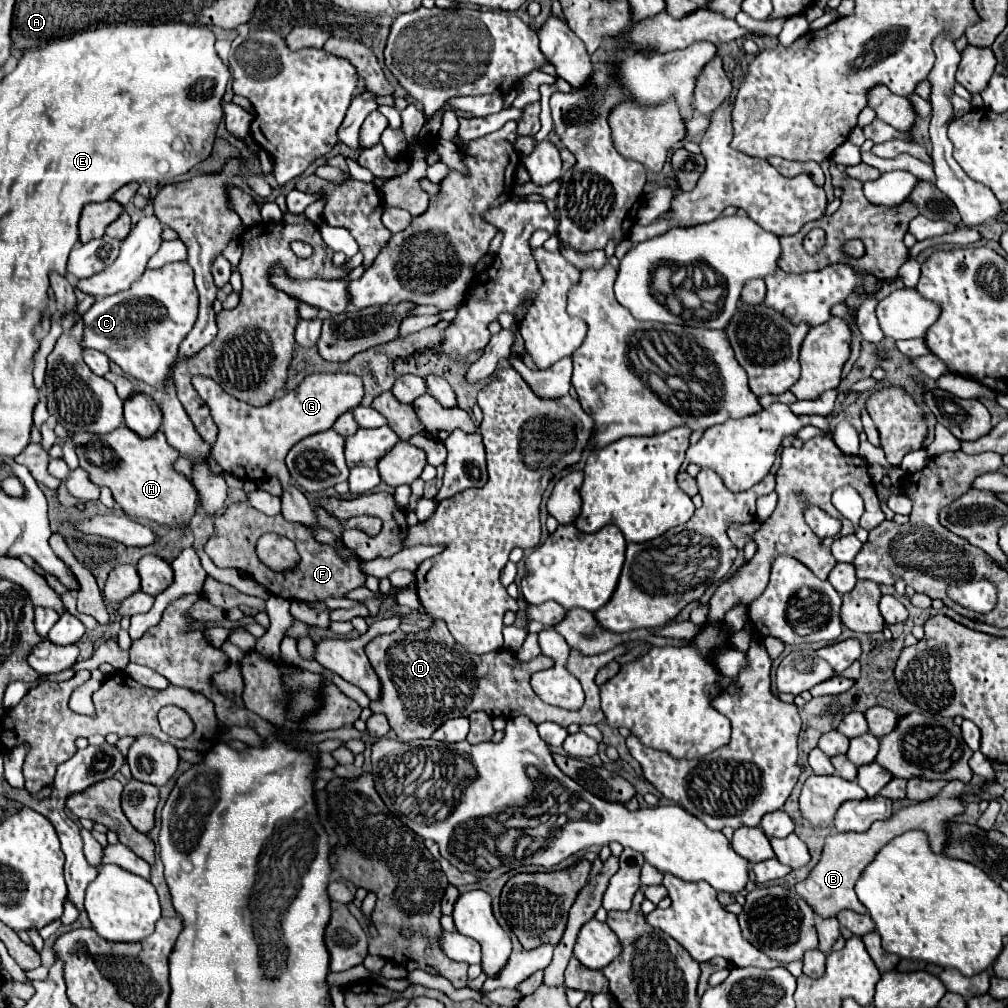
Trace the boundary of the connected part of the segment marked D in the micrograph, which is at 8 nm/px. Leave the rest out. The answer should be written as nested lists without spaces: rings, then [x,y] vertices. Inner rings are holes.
[[[435,620],[431,628],[417,634],[405,634],[401,630],[393,634],[379,634],[365,646],[365,654],[383,686],[379,700],[371,702],[369,708],[375,714],[385,714],[397,738],[403,742],[431,738],[431,734],[443,722],[457,716],[469,716],[477,710],[483,710],[489,716],[525,714],[535,724],[555,722],[565,728],[573,722],[599,724],[605,716],[599,706],[599,686],[595,686],[595,674],[601,666],[609,664],[625,652],[625,646],[615,646],[613,650],[595,656],[583,656],[577,650],[571,650],[565,666],[567,670],[573,670],[573,676],[581,682],[585,704],[575,712],[561,710],[557,706],[545,704],[529,686],[531,674],[547,668],[547,656],[541,654],[529,662],[519,662],[515,652],[505,648],[489,654],[467,654],[467,650],[463,650],[463,646],[459,646],[449,634],[445,622]]]

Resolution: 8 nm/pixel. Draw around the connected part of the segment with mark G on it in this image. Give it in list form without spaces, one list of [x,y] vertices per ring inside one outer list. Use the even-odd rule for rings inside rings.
[[[337,372],[337,374],[309,374],[309,376],[303,378],[303,382],[295,390],[287,392],[281,398],[275,398],[271,404],[261,406],[261,408],[249,406],[247,402],[241,402],[233,396],[227,396],[221,390],[221,386],[217,382],[213,382],[211,378],[195,376],[195,378],[191,378],[191,384],[193,384],[195,392],[199,394],[199,398],[209,406],[211,418],[215,420],[215,424],[219,428],[217,442],[211,450],[217,464],[225,472],[229,472],[229,474],[233,474],[241,480],[261,482],[261,480],[267,480],[267,478],[279,478],[281,484],[283,484],[283,490],[285,490],[283,496],[281,496],[283,516],[289,522],[297,522],[297,524],[307,526],[311,530],[311,536],[317,542],[333,546],[343,560],[357,558],[355,552],[343,544],[341,536],[337,536],[331,530],[319,526],[315,508],[309,504],[309,500],[297,488],[293,488],[289,484],[289,472],[287,472],[287,466],[285,466],[285,456],[287,456],[289,448],[295,446],[299,440],[303,440],[311,434],[329,430],[343,412],[353,410],[355,406],[361,404],[361,400],[363,400],[363,382],[361,382],[361,378],[355,376],[355,374],[343,374],[343,372]]]

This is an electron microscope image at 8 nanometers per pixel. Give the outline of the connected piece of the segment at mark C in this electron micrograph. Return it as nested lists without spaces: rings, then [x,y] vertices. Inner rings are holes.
[[[173,262],[173,264],[165,264],[157,270],[145,270],[145,274],[131,286],[131,290],[95,300],[95,304],[83,316],[85,328],[83,328],[81,346],[95,348],[95,350],[107,354],[109,360],[113,360],[125,374],[161,388],[165,382],[165,376],[169,374],[169,364],[177,356],[179,344],[183,342],[183,338],[191,332],[191,328],[195,324],[197,308],[199,308],[199,294],[197,294],[195,282],[193,282],[193,270],[187,262]],[[139,304],[153,304],[159,310],[153,310],[153,314],[157,312],[155,316],[145,316],[141,312],[141,308],[137,308]]]

